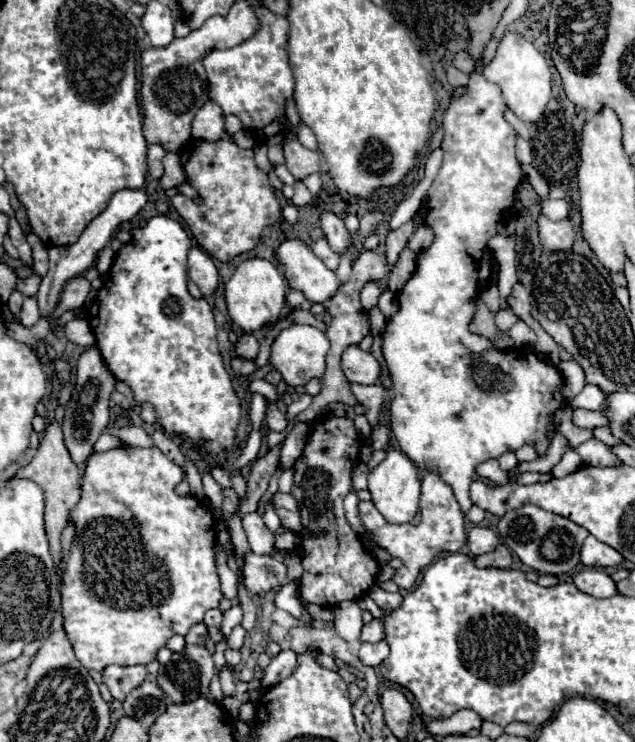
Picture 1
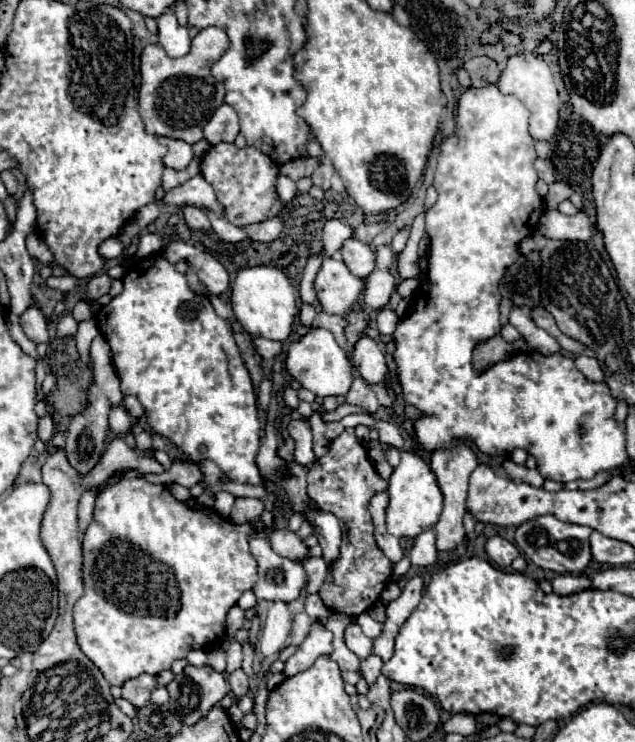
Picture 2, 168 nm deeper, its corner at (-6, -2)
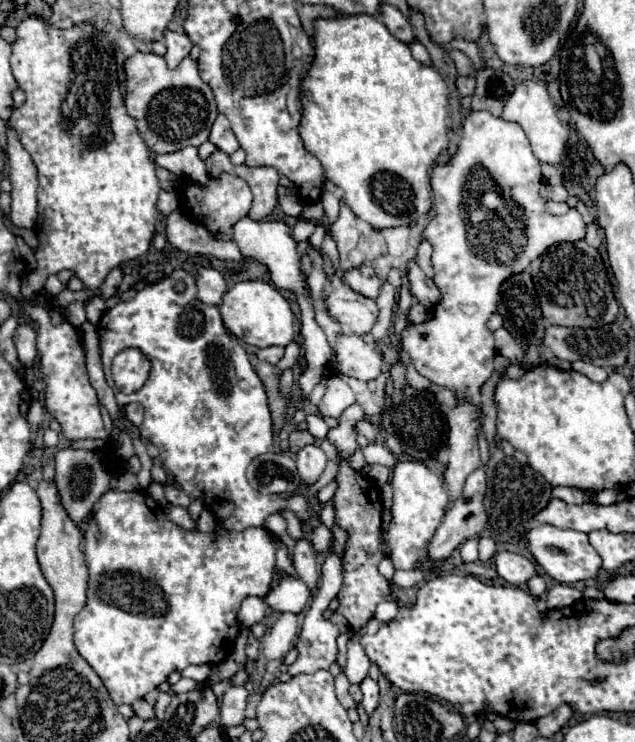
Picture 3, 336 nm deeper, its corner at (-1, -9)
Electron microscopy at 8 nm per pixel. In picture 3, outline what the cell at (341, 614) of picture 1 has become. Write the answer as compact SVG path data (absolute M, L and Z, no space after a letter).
M361 634L353 636L349 642L347 642L347 666L345 666L345 676L349 678L349 682L353 684L359 684L367 672L369 672L369 666L371 666L371 660L367 658L363 646L359 644L359 638Z

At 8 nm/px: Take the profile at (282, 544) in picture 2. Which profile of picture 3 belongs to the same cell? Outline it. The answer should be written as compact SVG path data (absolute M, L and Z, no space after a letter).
M297 540L295 550L293 550L293 568L295 568L297 576L301 580L305 580L305 584L309 584L309 588L317 586L319 568L317 568L317 560L311 552L309 540Z

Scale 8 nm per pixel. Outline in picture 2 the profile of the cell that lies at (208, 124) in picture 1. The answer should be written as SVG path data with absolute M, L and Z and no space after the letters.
M220 105L214 117L208 121L204 127L204 137L210 141L210 145L218 143L234 143L238 137L240 127L238 127L238 115L230 105Z

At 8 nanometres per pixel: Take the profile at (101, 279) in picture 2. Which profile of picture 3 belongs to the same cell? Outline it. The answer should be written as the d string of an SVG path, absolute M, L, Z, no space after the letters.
M113 268L113 270L107 274L107 278L103 280L103 284L99 286L99 290L101 290L101 298L103 298L103 300L107 300L107 298L111 298L111 296L115 294L115 290L117 290L121 278L123 278L121 268Z

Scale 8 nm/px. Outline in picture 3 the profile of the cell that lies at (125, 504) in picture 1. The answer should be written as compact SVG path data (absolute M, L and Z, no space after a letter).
M109 490L105 492L95 508L93 508L93 520L89 522L85 530L85 542L83 542L85 562L89 568L89 588L87 588L87 604L85 608L75 616L75 648L77 652L87 660L87 664L99 674L105 688L109 690L109 696L115 704L131 704L137 698L143 698L147 692L155 690L161 682L167 680L167 676L175 670L183 670L189 664L219 664L233 652L233 642L239 634L237 624L237 610L241 602L247 596L263 596L269 592L273 580L275 580L275 548L271 542L269 532L263 528L245 528L241 532L231 530L213 530L213 532L199 532L185 530L177 524L173 524L167 514L157 506L157 502L145 494L145 492L119 492Z

